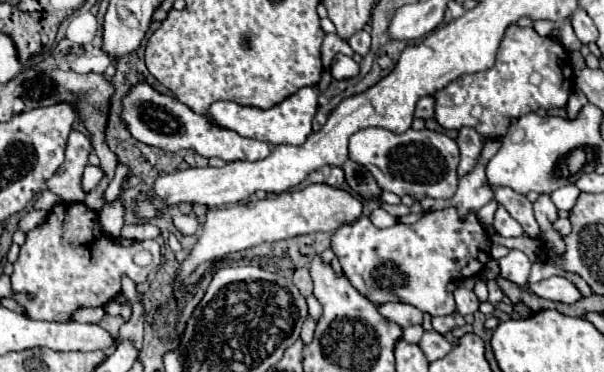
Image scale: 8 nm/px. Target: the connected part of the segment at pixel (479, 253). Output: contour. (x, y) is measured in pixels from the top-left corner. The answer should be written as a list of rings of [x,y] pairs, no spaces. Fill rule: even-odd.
[[[455,207],[429,211],[417,223],[395,223],[387,229],[377,229],[369,221],[369,217],[359,217],[355,223],[343,225],[335,231],[331,247],[339,257],[347,279],[375,305],[385,301],[403,301],[415,305],[421,311],[427,311],[429,315],[451,315],[455,311],[453,295],[449,295],[445,289],[447,283],[477,275],[489,261],[491,251],[487,231],[481,227],[477,215],[467,215],[467,219],[459,219],[459,211],[455,211]]]

